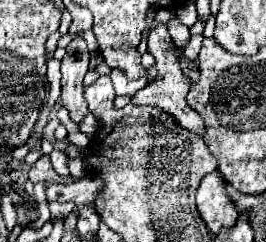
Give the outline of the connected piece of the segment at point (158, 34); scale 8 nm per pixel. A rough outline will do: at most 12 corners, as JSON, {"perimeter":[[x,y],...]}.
{"perimeter":[[164,24],[148,36],[158,80],[132,104],[156,106],[196,136],[204,122],[188,102],[190,80],[178,66]]}

